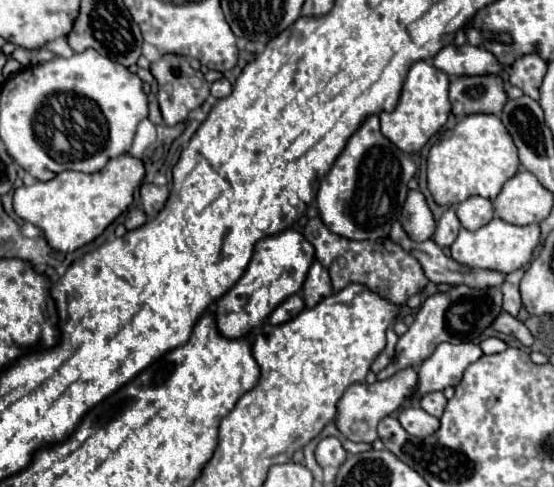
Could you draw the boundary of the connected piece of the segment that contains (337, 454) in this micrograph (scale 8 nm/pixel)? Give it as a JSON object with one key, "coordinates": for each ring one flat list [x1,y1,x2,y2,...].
{"coordinates":[[325,437,315,449,315,459,321,467,341,467,347,457,347,451,341,447,337,437]]}

